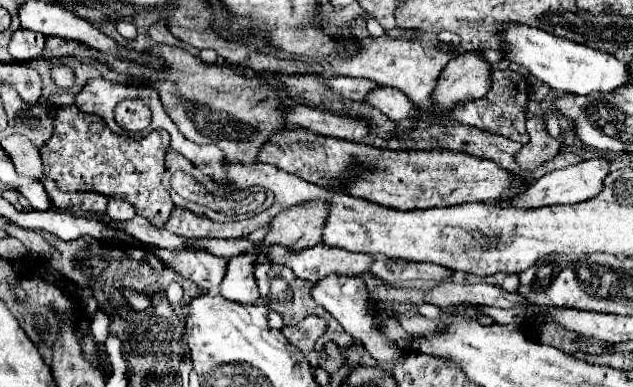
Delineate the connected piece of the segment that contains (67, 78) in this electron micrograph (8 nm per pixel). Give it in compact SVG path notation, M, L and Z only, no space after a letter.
M68 66L52 68L52 78L54 78L56 86L60 86L60 88L70 88L72 82L74 82L74 74L72 74L72 70Z

